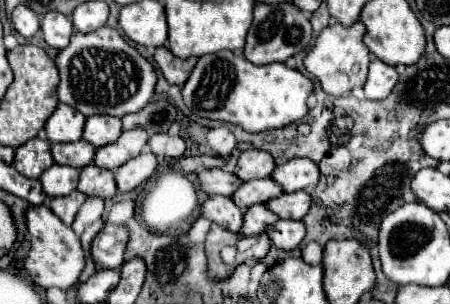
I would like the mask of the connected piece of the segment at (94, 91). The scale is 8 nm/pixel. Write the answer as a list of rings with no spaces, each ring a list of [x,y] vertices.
[[[102,26],[88,34],[74,32],[70,44],[58,52],[54,62],[60,74],[60,102],[76,108],[84,116],[110,114],[122,118],[144,108],[154,94],[154,66],[110,26]]]

